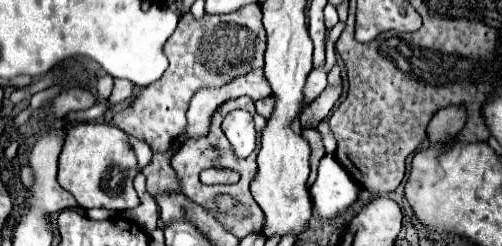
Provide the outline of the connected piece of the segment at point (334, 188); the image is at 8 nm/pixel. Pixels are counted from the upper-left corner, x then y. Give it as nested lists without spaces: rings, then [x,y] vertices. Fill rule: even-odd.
[[[326,154],[318,166],[318,178],[310,186],[314,208],[322,222],[342,216],[360,194],[360,184],[348,176],[334,154]]]

